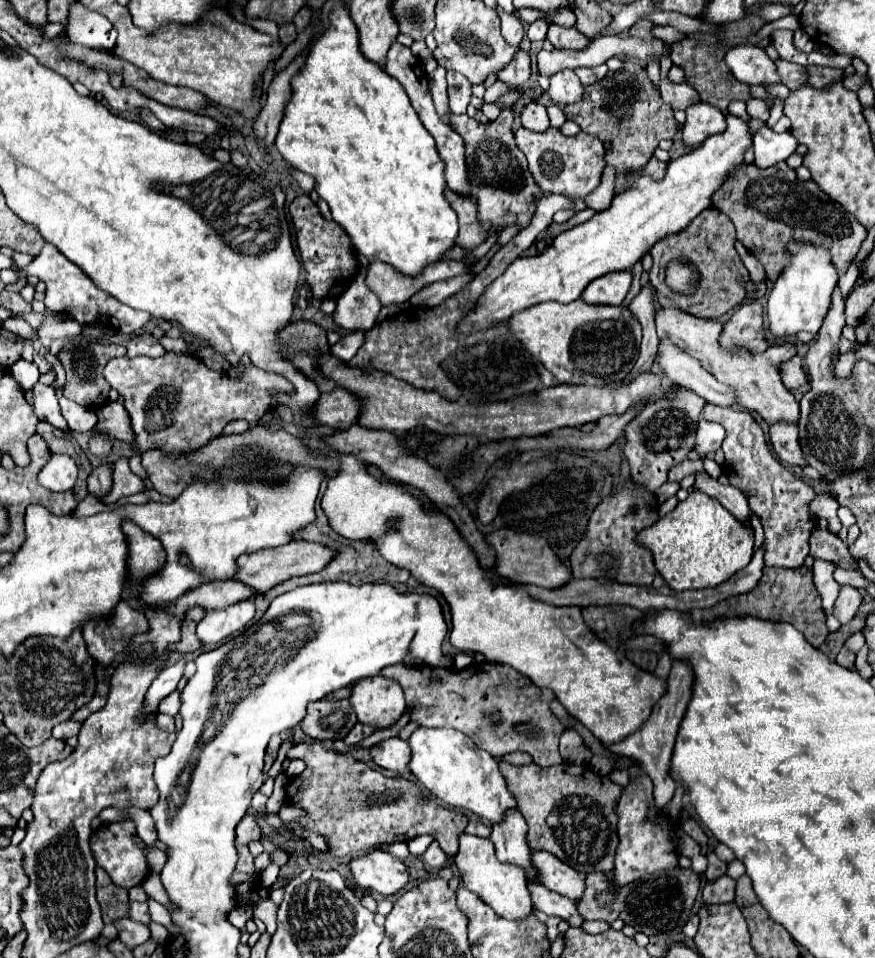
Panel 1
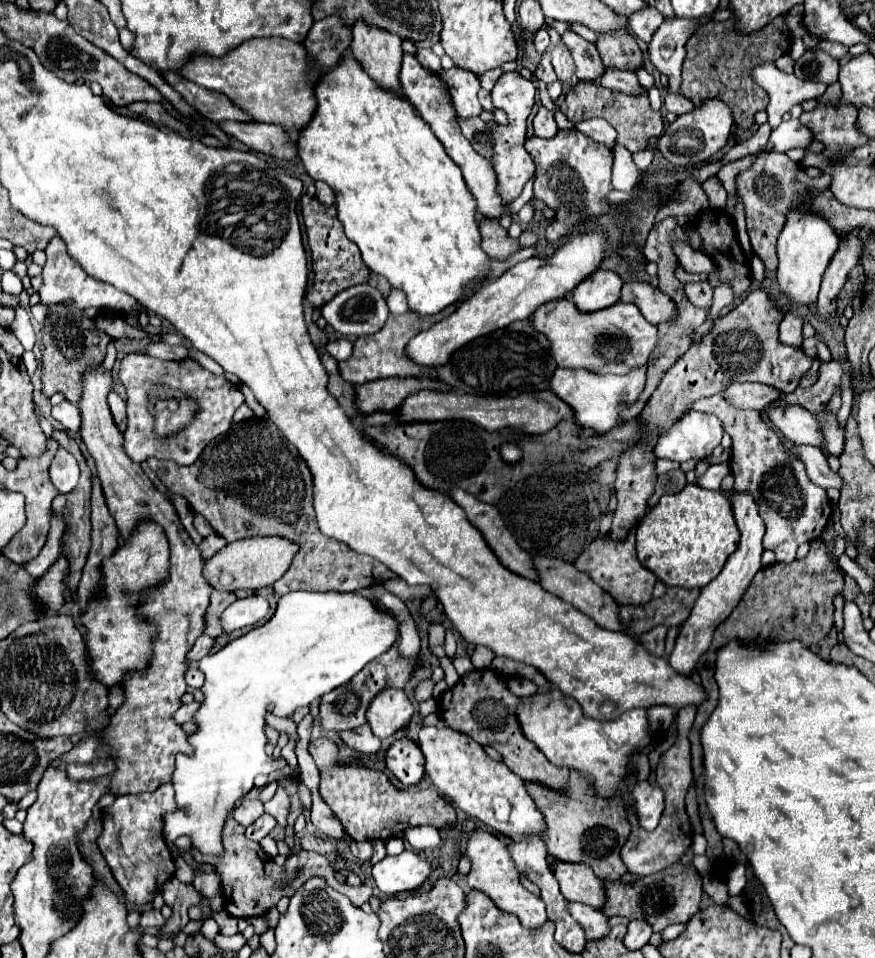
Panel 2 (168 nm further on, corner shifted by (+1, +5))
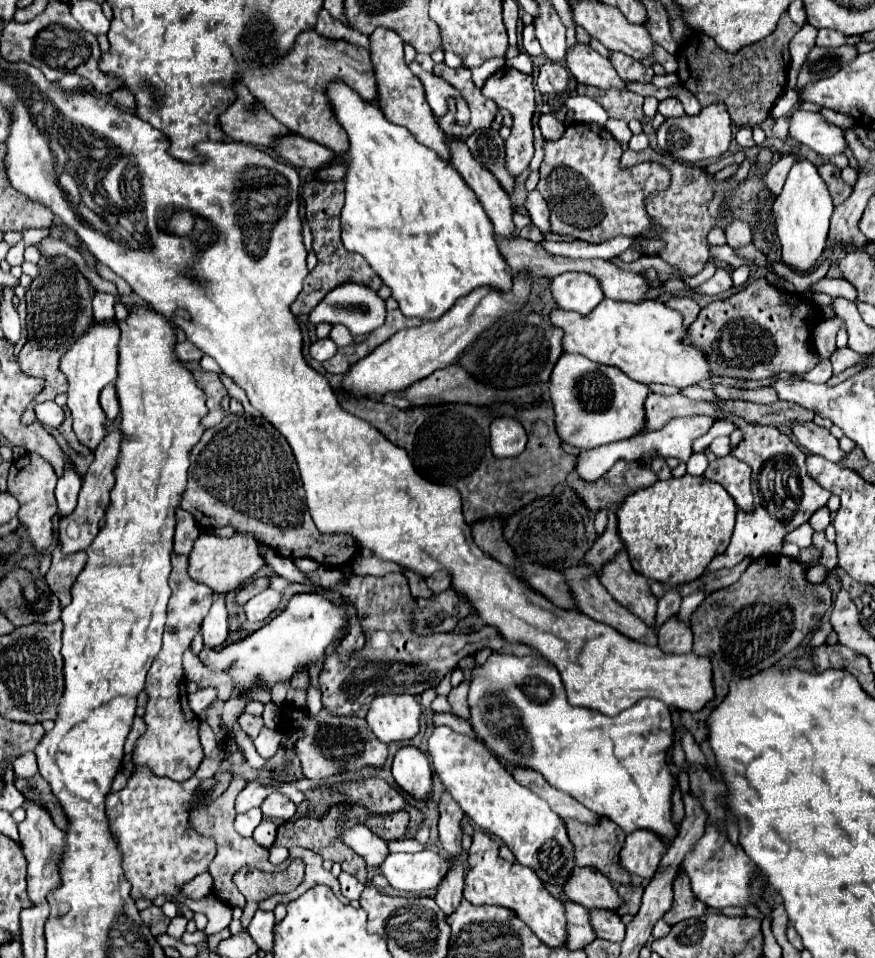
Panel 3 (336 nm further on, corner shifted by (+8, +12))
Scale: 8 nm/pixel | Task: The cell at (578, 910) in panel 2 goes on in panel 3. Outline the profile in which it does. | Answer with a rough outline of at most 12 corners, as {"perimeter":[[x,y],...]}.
{"perimeter":[[590,910],[598,938],[620,942],[626,926],[616,912]]}

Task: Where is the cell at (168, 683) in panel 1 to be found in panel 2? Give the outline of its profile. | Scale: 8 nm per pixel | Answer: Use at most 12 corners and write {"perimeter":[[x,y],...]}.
{"perimeter":[[201,635],[187,655],[189,663],[209,655],[215,639]]}

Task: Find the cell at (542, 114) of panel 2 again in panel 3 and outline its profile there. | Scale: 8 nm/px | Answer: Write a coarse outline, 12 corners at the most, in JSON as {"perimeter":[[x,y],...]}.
{"perimeter":[[540,114],[546,140],[558,140],[566,128],[554,114]]}

